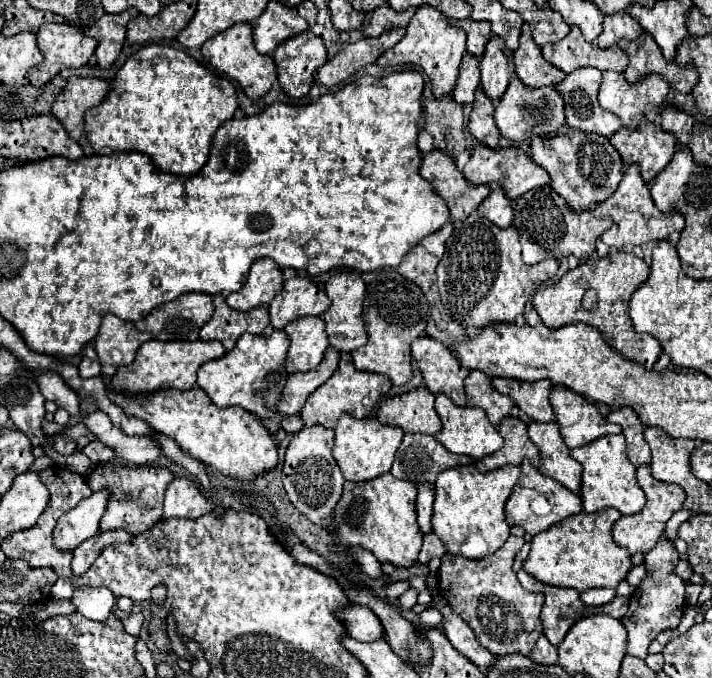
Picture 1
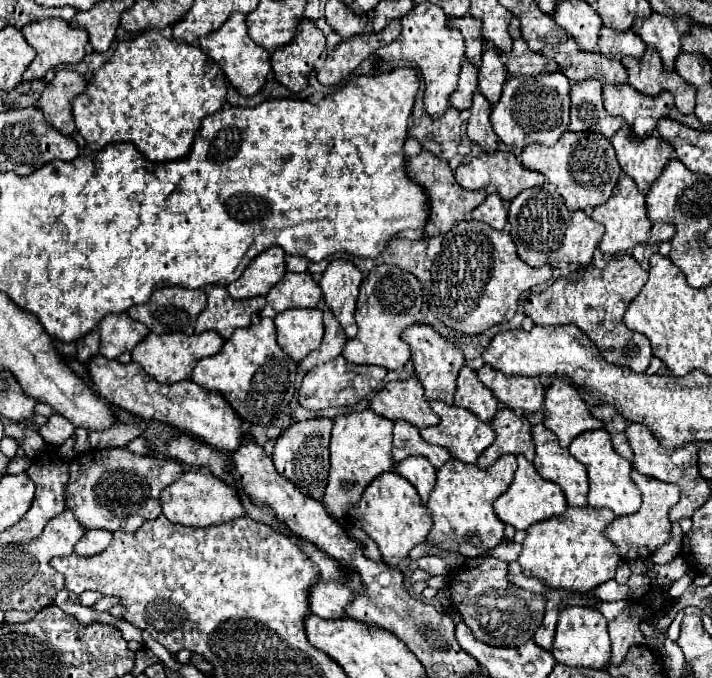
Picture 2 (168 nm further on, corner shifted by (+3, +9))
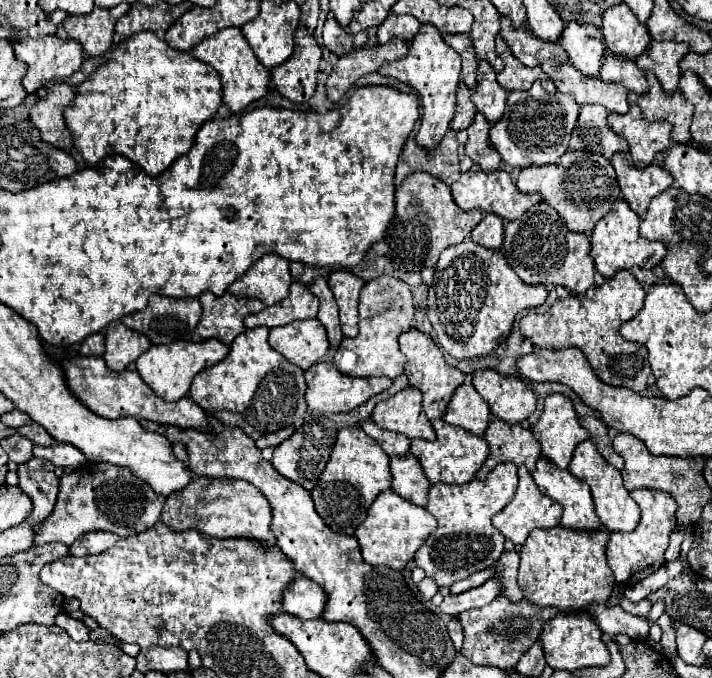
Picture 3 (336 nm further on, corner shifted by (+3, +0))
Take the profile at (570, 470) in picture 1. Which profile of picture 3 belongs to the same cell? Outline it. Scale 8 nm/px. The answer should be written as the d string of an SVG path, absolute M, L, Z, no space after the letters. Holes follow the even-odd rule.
M540 456L532 476L540 492L544 492L546 496L562 504L564 512L562 512L560 524L564 528L596 530L602 526L594 512L594 502L592 502L588 484L582 484L582 480L576 480L572 472L562 470L556 464L552 464L552 460Z

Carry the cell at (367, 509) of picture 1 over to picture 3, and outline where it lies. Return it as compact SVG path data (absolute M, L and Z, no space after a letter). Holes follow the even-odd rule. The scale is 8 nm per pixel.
M384 490L368 510L366 520L356 528L356 538L360 542L362 556L372 566L388 566L394 570L404 570L408 560L414 558L416 550L426 542L426 538L436 530L438 522L424 506L412 504L396 496L392 490Z

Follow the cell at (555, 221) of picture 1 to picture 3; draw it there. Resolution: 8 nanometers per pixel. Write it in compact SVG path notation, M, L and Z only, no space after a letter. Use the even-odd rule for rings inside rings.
M546 202L534 204L520 220L512 220L504 228L502 252L526 284L562 284L574 294L584 294L594 284L594 260L590 248L588 236L568 230L560 214Z

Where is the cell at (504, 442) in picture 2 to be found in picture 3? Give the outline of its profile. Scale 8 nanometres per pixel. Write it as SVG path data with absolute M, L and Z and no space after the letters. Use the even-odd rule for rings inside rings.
M494 418L484 432L484 438L490 444L490 456L478 470L478 480L484 480L488 472L502 462L514 462L516 466L524 464L530 472L534 470L540 456L540 444L530 430L522 428L520 424L508 424L500 418Z

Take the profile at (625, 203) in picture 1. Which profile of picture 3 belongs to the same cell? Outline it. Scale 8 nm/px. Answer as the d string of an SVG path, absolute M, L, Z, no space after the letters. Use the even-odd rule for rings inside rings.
M616 200L616 204L612 204L612 210L596 224L596 228L592 230L590 242L592 242L592 258L594 258L596 270L602 276L612 278L618 270L630 270L632 266L654 268L662 262L662 256L666 254L666 246L660 242L650 242L640 238L638 226L640 226L640 216L632 212L626 200Z

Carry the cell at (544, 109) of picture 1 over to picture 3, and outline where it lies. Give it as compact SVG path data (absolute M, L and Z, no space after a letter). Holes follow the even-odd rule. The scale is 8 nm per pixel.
M532 84L526 92L508 92L508 108L502 120L490 128L490 140L502 160L510 166L526 168L530 164L554 164L568 150L578 110L580 106L572 96L564 92L550 94L540 84Z

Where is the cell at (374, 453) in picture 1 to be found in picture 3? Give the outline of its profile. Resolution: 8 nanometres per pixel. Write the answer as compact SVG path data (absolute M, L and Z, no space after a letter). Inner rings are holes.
M348 426L338 432L336 446L320 476L318 486L312 490L312 498L316 512L334 532L354 536L354 530L366 518L374 498L388 490L390 484L390 456L360 426Z

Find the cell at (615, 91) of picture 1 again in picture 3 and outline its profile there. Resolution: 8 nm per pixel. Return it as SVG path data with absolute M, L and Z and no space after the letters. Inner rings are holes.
M632 104L624 116L608 114L608 126L628 140L636 168L648 166L654 160L654 154L666 150L670 144L672 126L664 120L648 124L648 120L640 116L640 108L636 108L636 104Z

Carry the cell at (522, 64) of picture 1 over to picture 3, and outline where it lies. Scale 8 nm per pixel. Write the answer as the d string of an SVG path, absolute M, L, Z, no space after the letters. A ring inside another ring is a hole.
M502 36L496 38L496 52L502 56L504 60L504 70L498 74L498 84L504 90L528 90L532 86L532 82L540 80L544 90L548 92L556 92L556 86L552 84L552 80L548 80L548 76L544 76L542 68L524 68L522 64L518 64L516 56L512 56L512 50L508 48L506 40Z

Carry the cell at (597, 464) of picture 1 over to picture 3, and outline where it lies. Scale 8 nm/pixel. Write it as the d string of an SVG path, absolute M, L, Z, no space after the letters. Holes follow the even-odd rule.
M584 440L576 446L574 450L574 464L570 464L568 468L576 478L584 480L590 490L592 490L592 498L594 498L594 506L596 506L596 514L600 518L600 522L610 530L620 530L620 532L630 532L636 528L638 520L640 520L640 508L638 504L632 500L630 492L624 488L622 482L622 472L612 468L598 452L596 446L590 444L590 440Z

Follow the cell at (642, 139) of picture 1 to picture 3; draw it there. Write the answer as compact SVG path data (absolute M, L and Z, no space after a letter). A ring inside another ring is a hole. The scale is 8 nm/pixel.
M616 154L610 162L616 170L624 200L638 216L646 214L646 208L654 196L662 194L666 188L672 186L672 176L668 176L668 172L664 172L664 168L656 164L638 170L628 162L626 154Z

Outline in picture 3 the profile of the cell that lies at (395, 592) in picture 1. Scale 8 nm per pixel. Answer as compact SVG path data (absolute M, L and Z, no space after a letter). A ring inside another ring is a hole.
M516 464L496 466L484 482L472 480L464 486L432 484L426 510L438 520L438 528L426 544L416 552L416 566L426 572L438 586L450 586L470 574L492 566L504 552L504 536L492 526L492 516L498 514L516 494L518 476Z

